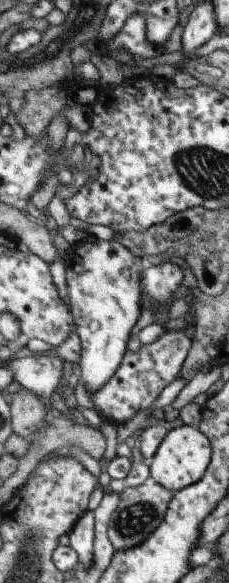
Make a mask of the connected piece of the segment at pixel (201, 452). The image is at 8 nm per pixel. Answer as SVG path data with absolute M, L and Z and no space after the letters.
M181 425L165 433L157 454L149 463L151 477L167 490L184 489L200 480L209 464L209 441L195 427Z

